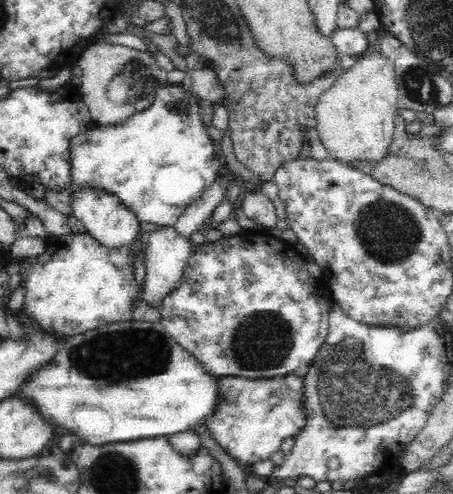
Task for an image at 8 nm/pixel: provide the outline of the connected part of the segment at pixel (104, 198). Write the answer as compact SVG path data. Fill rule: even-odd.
M89 188L76 192L74 202L72 202L72 212L76 216L76 220L80 220L84 224L85 234L106 249L131 248L136 239L144 235L140 229L138 217L120 204L118 199L102 192Z

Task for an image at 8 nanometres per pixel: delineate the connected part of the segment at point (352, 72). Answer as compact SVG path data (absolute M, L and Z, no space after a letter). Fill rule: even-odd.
M370 50L318 97L314 105L318 140L335 161L378 164L388 156L398 108L393 66L379 51Z

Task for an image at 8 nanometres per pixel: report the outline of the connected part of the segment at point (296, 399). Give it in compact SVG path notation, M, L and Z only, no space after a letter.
M294 373L269 380L243 377L218 377L215 387L217 403L201 426L225 453L240 464L256 464L270 459L288 437L293 438L303 427L303 380Z

